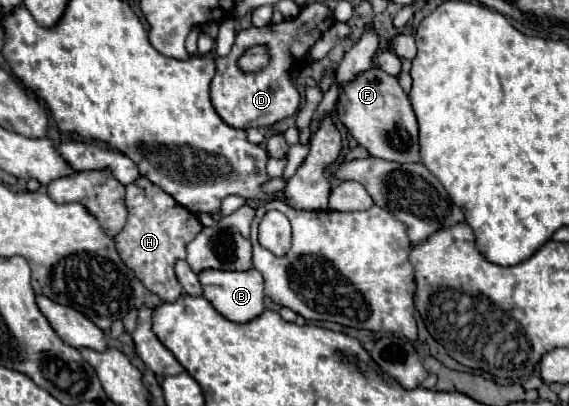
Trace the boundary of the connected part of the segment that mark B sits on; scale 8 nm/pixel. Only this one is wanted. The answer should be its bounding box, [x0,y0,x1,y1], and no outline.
[199,268,265,322]

